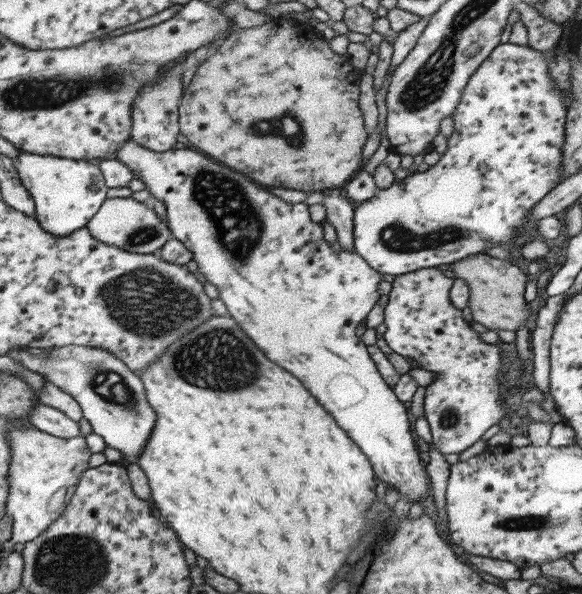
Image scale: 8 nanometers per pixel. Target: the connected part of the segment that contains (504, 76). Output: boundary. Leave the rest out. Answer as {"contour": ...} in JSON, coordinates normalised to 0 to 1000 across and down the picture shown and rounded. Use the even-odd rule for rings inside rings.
{"contour":[[[875,71],[852,76],[844,89],[823,108],[823,113],[813,121],[813,126],[802,135],[802,143],[796,148],[789,175],[782,178],[778,192],[778,224],[768,234],[768,247],[761,259],[742,281],[732,281],[730,288],[703,291],[687,305],[675,305],[665,318],[648,318],[646,327],[608,343],[605,362],[605,402],[607,423],[622,433],[631,446],[637,448],[655,463],[684,465],[691,460],[703,460],[715,453],[747,451],[751,446],[765,446],[789,439],[802,431],[833,428],[833,421],[856,412],[873,412],[885,406],[887,392],[905,375],[907,355],[940,325],[947,322],[967,300],[964,300],[964,247],[971,237],[971,204],[973,182],[971,167],[966,163],[966,153],[952,143],[952,136],[942,126],[942,113],[935,93],[930,86],[916,84],[905,74],[885,76]]]}

